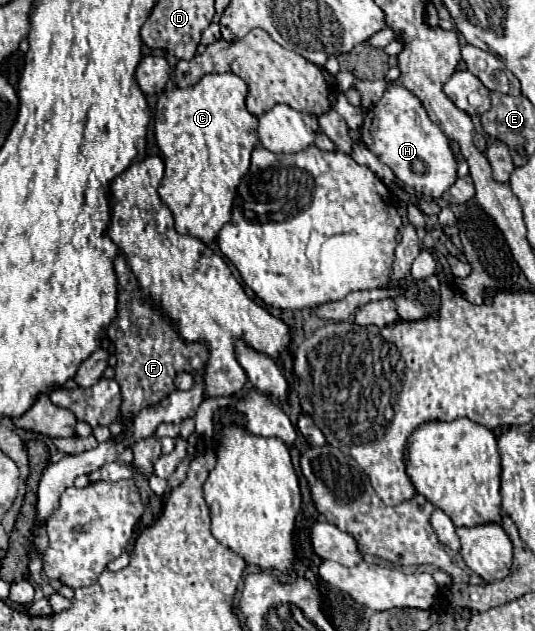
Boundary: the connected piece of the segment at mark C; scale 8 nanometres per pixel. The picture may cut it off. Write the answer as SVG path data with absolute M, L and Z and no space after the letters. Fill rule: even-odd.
M233 72L205 74L195 86L175 88L157 100L155 108L155 138L163 154L165 176L159 186L161 200L169 206L179 234L195 236L203 242L217 238L227 220L231 220L231 204L241 178L249 172L251 150L257 144L257 118L245 108L247 84Z

